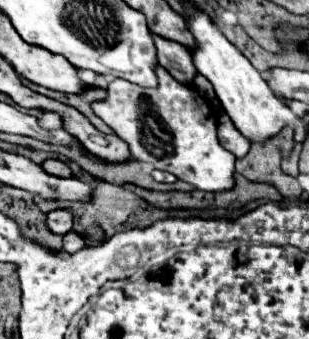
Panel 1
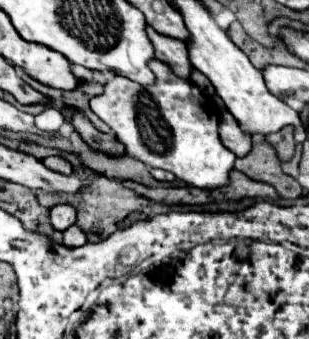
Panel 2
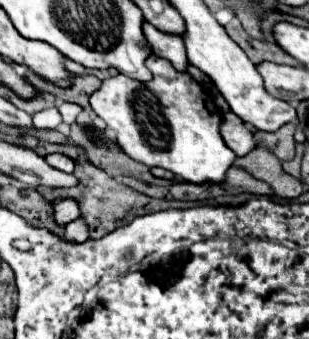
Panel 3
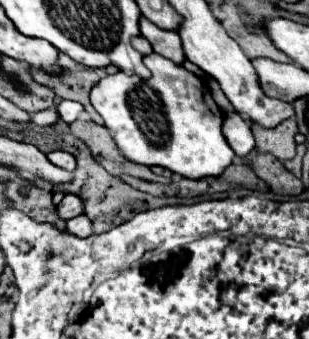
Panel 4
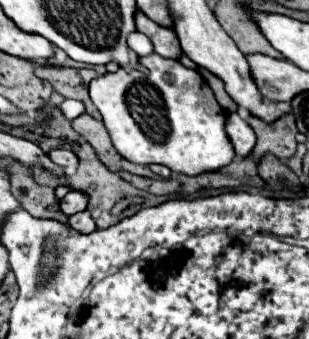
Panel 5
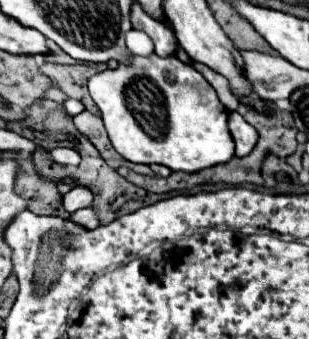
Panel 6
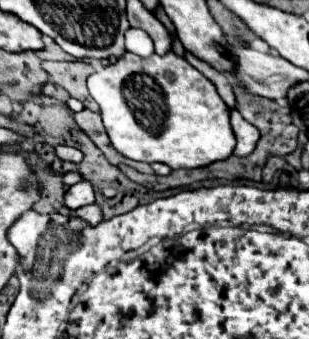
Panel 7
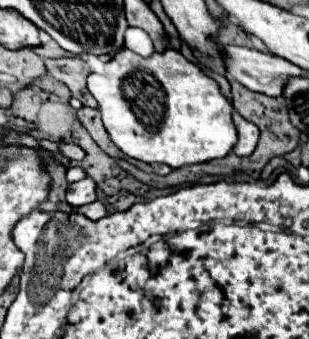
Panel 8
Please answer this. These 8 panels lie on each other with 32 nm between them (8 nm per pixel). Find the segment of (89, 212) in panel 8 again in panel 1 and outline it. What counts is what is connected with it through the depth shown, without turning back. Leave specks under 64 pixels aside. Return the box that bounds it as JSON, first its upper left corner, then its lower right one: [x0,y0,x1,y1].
[64,230,86,252]

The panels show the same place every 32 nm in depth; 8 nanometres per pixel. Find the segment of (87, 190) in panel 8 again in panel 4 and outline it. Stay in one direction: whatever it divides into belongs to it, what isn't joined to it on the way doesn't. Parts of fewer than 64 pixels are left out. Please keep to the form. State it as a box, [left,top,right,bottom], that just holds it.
[58,194,84,220]

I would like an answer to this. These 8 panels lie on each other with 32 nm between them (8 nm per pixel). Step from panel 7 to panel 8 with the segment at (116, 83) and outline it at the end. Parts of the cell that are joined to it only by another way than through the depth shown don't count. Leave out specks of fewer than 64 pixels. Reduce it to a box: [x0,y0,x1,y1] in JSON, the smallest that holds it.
[88,48,238,168]

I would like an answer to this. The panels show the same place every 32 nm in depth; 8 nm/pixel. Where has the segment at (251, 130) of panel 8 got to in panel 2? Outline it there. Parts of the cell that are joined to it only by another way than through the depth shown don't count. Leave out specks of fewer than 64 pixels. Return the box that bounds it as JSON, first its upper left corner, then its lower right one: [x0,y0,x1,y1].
[220,112,252,156]

